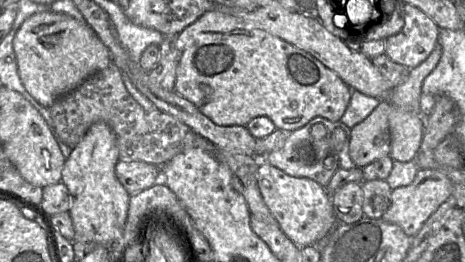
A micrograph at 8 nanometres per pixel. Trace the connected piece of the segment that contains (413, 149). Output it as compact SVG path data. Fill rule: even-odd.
M437 44L425 61L417 67L410 69L407 80L393 89L387 99L390 104L388 120L391 137L390 156L393 161L409 162L416 158L420 149L425 128L425 117L420 109L422 84L425 78L438 64L441 53L441 46Z

